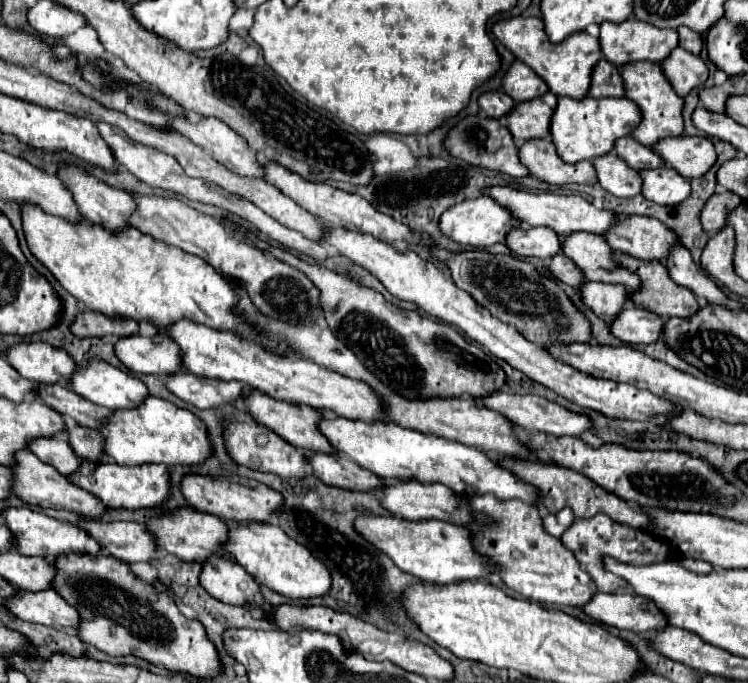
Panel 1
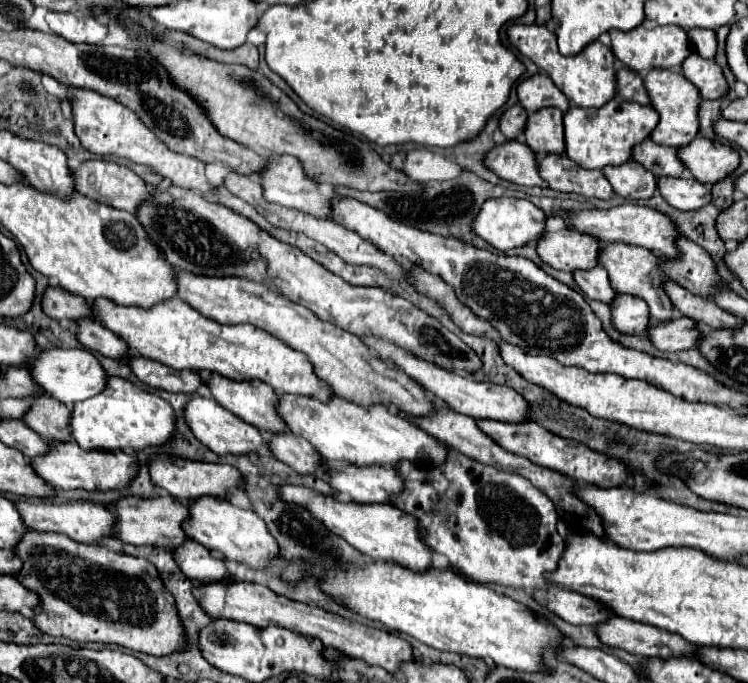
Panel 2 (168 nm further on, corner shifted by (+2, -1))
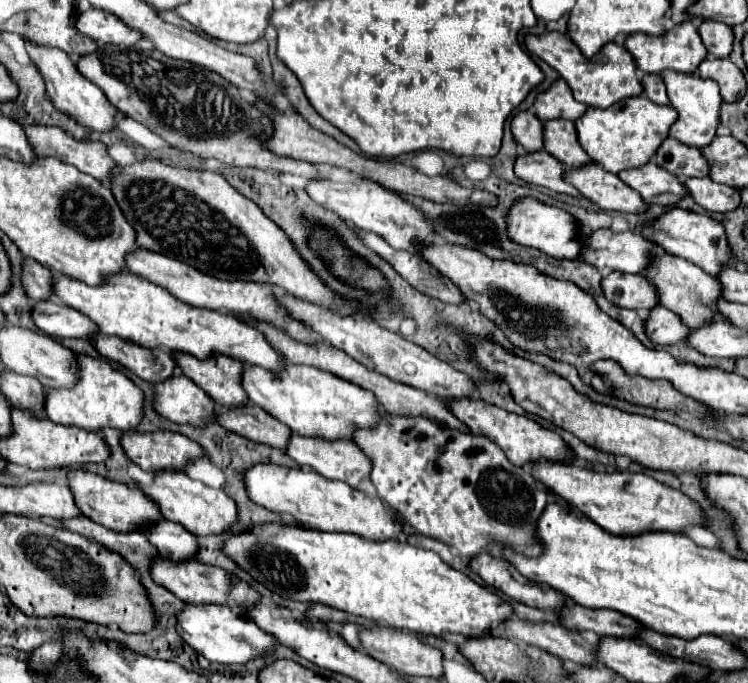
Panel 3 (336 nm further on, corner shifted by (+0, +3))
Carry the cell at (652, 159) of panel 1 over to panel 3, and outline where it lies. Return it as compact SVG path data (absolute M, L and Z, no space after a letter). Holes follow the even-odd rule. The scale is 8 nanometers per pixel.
M671 137L667 141L663 141L663 145L657 151L657 157L653 161L681 179L709 177L709 163L703 157L701 149L683 145L681 141L671 139Z

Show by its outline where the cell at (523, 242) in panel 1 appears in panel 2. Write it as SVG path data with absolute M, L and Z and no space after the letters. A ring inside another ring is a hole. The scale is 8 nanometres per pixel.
M575 229L545 231L535 247L541 261L559 271L591 269L597 265L599 241Z

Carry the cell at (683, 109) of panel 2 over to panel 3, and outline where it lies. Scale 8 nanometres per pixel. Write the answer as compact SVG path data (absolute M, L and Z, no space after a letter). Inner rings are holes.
M673 71L661 73L661 75L667 85L669 101L679 113L679 119L671 129L671 137L675 137L677 141L689 147L699 147L699 149L707 147L717 135L717 127L719 127L719 107L723 103L719 95L719 85L711 79L701 79L699 75L685 75L685 73L673 73Z

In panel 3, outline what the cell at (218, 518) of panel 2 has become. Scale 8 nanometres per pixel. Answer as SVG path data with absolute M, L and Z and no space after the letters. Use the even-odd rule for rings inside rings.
M163 469L161 473L157 471L157 473L153 473L151 485L137 483L137 487L153 503L157 503L157 507L159 507L159 511L165 519L181 523L193 535L223 533L235 523L235 517L237 517L235 501L221 489L213 489L213 487L207 487L205 483L201 483L201 481L189 479L183 471L175 471L175 469Z

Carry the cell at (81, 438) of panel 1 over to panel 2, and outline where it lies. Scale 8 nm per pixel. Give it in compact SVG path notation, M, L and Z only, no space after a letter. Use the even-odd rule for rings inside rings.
M41 395L27 417L27 425L47 441L71 441L71 411L57 399Z

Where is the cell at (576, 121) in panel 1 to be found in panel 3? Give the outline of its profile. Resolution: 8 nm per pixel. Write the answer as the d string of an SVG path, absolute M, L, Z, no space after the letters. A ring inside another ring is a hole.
M647 95L631 97L629 101L619 101L609 109L589 109L575 127L579 133L579 143L587 155L599 163L609 173L619 173L623 169L633 169L649 163L661 143L669 137L671 125L677 121L679 113L673 107L659 107L649 101Z

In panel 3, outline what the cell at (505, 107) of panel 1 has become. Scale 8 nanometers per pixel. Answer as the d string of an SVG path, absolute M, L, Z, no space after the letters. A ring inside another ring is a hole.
M521 111L511 121L511 131L515 135L515 141L521 143L529 153L543 149L543 123L539 131L539 119L535 111Z

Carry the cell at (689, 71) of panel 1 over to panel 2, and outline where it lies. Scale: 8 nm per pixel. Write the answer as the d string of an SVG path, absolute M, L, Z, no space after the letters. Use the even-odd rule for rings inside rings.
M691 53L691 57L681 63L681 73L699 89L703 99L719 99L727 93L727 83L721 67L715 61L699 57L697 53Z

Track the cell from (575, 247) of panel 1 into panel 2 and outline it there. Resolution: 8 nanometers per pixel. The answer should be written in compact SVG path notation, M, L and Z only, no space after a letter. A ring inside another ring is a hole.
M599 243L599 257L597 259L599 259L599 265L607 269L611 287L617 293L631 293L631 295L643 299L649 305L651 323L665 321L667 317L677 317L669 297L661 289L665 275L659 271L659 261L661 261L659 255L655 255L649 249L627 245L627 243Z

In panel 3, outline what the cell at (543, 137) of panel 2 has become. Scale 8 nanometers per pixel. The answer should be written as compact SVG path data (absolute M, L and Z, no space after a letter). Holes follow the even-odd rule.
M553 119L545 123L545 151L563 161L565 167L579 169L583 165L593 163L577 141L575 123L565 119Z

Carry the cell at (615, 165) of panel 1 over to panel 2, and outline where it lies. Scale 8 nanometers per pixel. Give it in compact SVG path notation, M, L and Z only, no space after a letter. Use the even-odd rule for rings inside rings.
M635 161L607 165L603 175L609 179L613 191L625 199L649 199L657 189L657 177Z

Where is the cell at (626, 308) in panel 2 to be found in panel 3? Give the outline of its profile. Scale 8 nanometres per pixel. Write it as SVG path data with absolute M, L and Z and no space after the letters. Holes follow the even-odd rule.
M659 305L651 311L651 317L647 319L647 335L653 343L675 345L687 341L687 337L691 335L691 327L687 327L681 317Z

